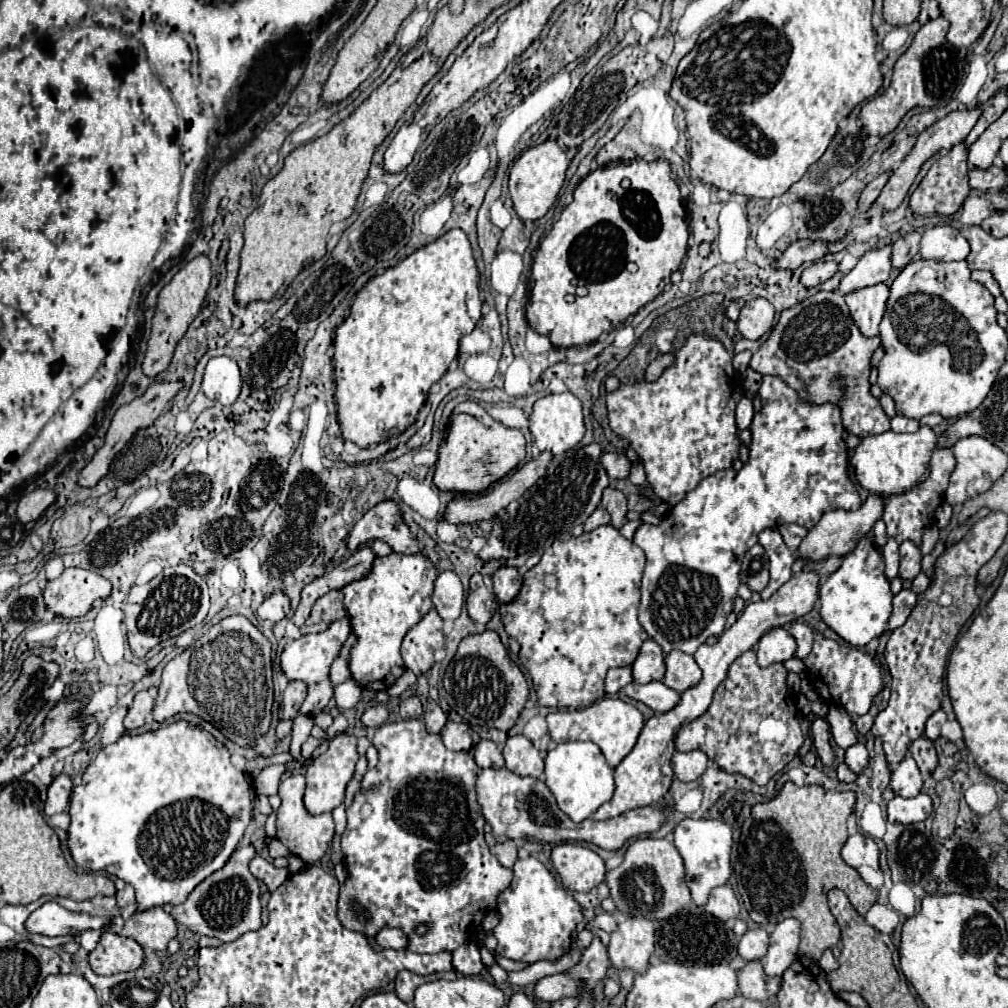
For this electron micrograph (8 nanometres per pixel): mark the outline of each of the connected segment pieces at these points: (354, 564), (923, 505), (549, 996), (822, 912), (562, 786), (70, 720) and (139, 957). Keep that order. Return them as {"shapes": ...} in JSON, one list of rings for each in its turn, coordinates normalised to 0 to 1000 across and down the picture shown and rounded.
{"shapes":[[[[358,543],[358,545],[354,545],[344,557],[340,557],[336,563],[332,563],[330,566],[322,568],[322,570],[316,572],[316,574],[313,574],[311,578],[307,578],[307,580],[301,584],[301,588],[299,588],[299,598],[297,598],[297,602],[293,604],[289,616],[291,616],[295,622],[299,622],[299,620],[303,618],[303,614],[307,612],[311,598],[313,598],[318,590],[326,588],[328,584],[340,584],[342,580],[346,580],[346,578],[350,578],[350,576],[356,576],[358,572],[364,572],[366,566],[368,566],[368,563],[370,563],[372,553],[374,553],[374,551],[372,551],[366,543]]],[[[928,445],[922,457],[922,471],[918,477],[908,481],[906,485],[894,489],[894,491],[884,491],[878,495],[878,521],[880,521],[880,533],[886,533],[890,539],[896,537],[906,537],[908,541],[914,541],[916,527],[928,519],[928,507],[932,501],[936,501],[938,485],[941,479],[941,471],[947,465],[947,453],[943,445]]],[[[586,934],[586,938],[582,941],[578,941],[576,945],[576,953],[553,967],[545,967],[539,969],[533,977],[531,977],[531,987],[537,993],[543,995],[551,995],[559,989],[572,989],[576,987],[576,981],[590,981],[592,973],[596,973],[602,965],[604,959],[604,949],[602,949],[602,941],[598,939],[596,934]]],[[[779,777],[773,789],[761,797],[751,797],[745,803],[745,811],[735,820],[735,836],[733,836],[733,852],[729,856],[729,870],[733,876],[733,886],[737,890],[737,898],[743,904],[743,910],[759,920],[771,918],[781,910],[787,910],[795,916],[795,939],[793,947],[813,955],[818,941],[826,941],[832,934],[832,920],[820,898],[820,886],[824,882],[834,882],[842,888],[844,898],[858,908],[862,900],[870,894],[870,886],[854,872],[848,862],[844,862],[834,852],[834,842],[840,834],[840,813],[846,807],[848,787],[846,785],[818,785],[814,779],[797,779],[791,781],[787,777]]],[[[586,735],[555,737],[541,751],[541,777],[553,793],[553,799],[566,814],[576,816],[586,811],[600,795],[608,791],[608,765],[600,757],[596,743]]],[[[59,695],[45,713],[45,729],[41,735],[33,737],[33,745],[39,751],[47,751],[51,745],[61,743],[76,735],[82,727],[80,723],[80,697],[78,695]]],[[[104,924],[98,932],[98,938],[88,945],[88,955],[96,967],[114,967],[114,965],[138,961],[144,955],[144,945],[142,945],[142,939],[134,932],[120,930],[120,928],[114,928],[110,924]]]]}

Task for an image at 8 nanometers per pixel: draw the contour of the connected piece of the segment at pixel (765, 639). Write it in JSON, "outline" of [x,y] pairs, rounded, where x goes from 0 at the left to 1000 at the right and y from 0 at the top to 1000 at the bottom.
{"outline":[[[769,622],[765,626],[761,626],[751,640],[751,658],[755,662],[763,662],[767,658],[777,658],[785,652],[789,652],[791,646],[791,638],[789,632],[777,624],[777,622]]]}

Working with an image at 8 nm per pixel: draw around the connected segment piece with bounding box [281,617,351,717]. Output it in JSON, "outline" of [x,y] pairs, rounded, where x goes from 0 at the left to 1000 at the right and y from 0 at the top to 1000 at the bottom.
{"outline":[[[340,612],[332,618],[326,620],[324,626],[320,628],[311,628],[311,630],[301,630],[295,636],[291,636],[281,648],[279,648],[279,666],[283,668],[283,672],[287,676],[301,676],[305,680],[305,693],[297,703],[297,709],[307,709],[313,711],[314,707],[318,707],[326,695],[330,693],[330,680],[326,674],[326,664],[330,654],[336,650],[338,640],[344,636],[348,628],[348,620],[346,614]]]}

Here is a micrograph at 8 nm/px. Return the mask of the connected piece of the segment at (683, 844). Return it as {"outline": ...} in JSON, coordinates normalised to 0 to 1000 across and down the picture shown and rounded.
{"outline":[[[678,813],[670,824],[670,840],[680,854],[680,874],[686,882],[686,890],[691,898],[699,898],[705,882],[719,878],[725,870],[725,842],[727,837],[726,822],[711,813]]]}

